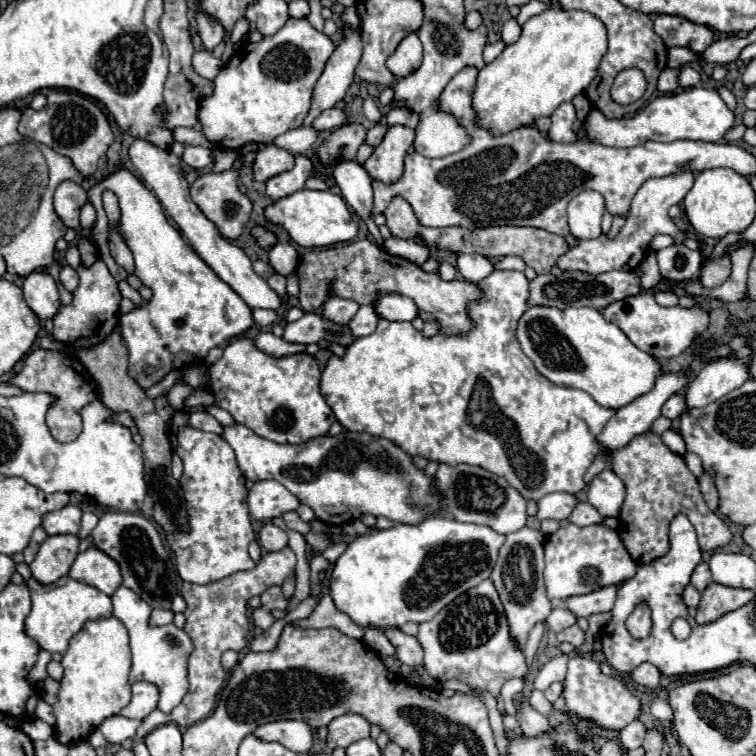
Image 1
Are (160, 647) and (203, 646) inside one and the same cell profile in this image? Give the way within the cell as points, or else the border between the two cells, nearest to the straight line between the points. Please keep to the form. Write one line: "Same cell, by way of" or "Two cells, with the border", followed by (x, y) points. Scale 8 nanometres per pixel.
Two cells, with the border (157, 709), (169, 714), (182, 702), (182, 698), (184, 698), (189, 688), (187, 661), (188, 656), (193, 652), (193, 642), (183, 628)

